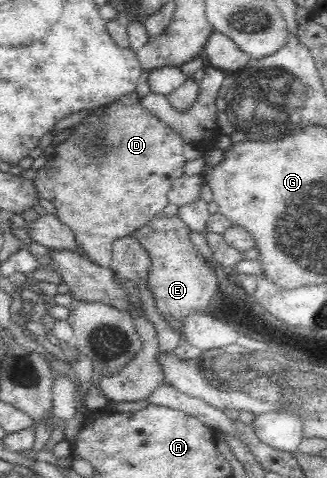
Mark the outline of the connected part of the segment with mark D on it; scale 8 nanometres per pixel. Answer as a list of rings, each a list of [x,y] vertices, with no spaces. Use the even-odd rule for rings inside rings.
[[[135,90],[125,94],[117,100],[98,109],[92,109],[92,113],[87,115],[80,123],[73,126],[73,132],[63,142],[56,146],[55,152],[46,160],[43,167],[37,170],[37,176],[34,184],[38,190],[38,196],[41,199],[50,200],[57,210],[56,216],[66,224],[74,234],[77,244],[82,248],[84,256],[86,256],[93,264],[110,268],[111,258],[113,254],[113,242],[121,236],[131,235],[135,230],[147,224],[157,214],[162,213],[163,208],[168,204],[168,192],[173,182],[184,174],[183,166],[185,166],[185,157],[183,157],[183,148],[186,146],[181,135],[169,127],[160,118],[157,118],[150,110],[144,108],[141,104],[142,98],[135,93]]]

